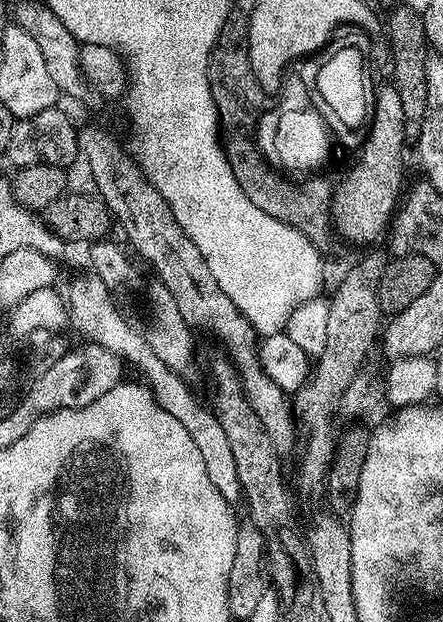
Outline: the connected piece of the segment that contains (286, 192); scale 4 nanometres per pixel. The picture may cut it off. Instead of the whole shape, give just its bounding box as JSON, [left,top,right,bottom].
[208,52,335,251]

